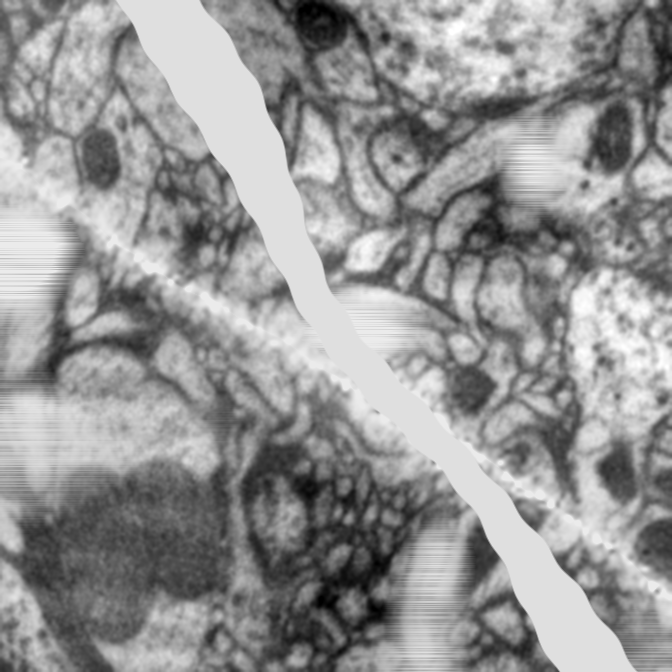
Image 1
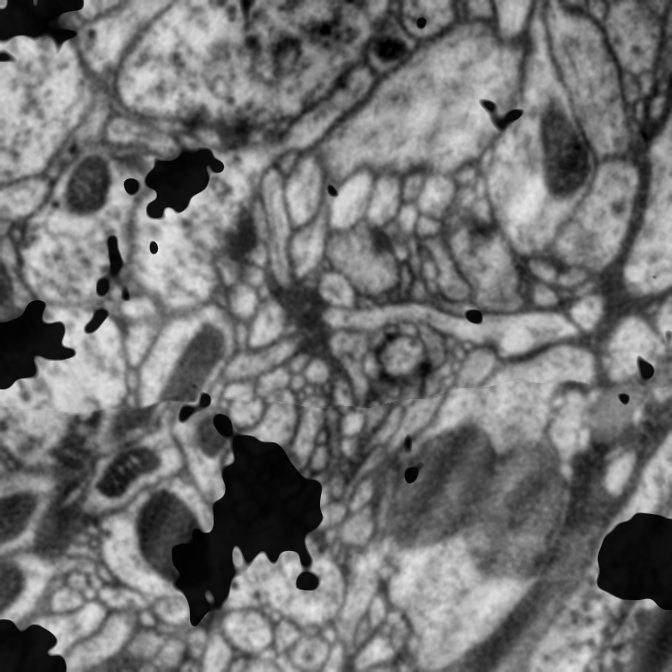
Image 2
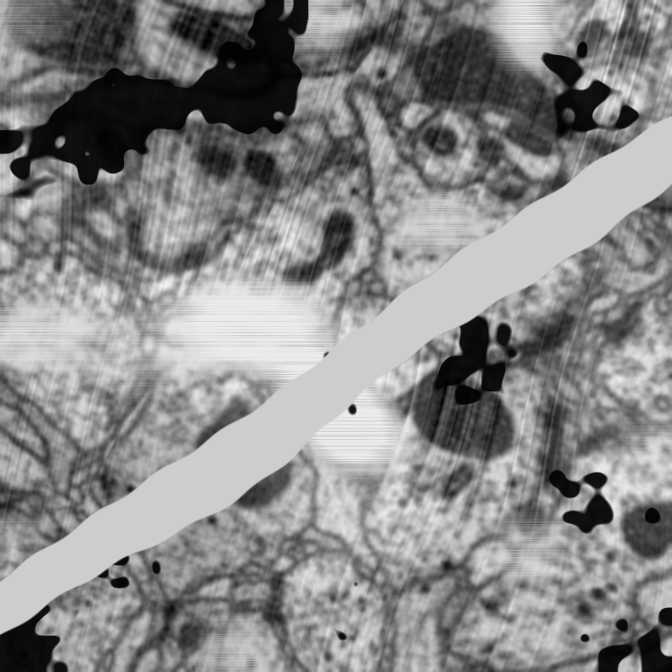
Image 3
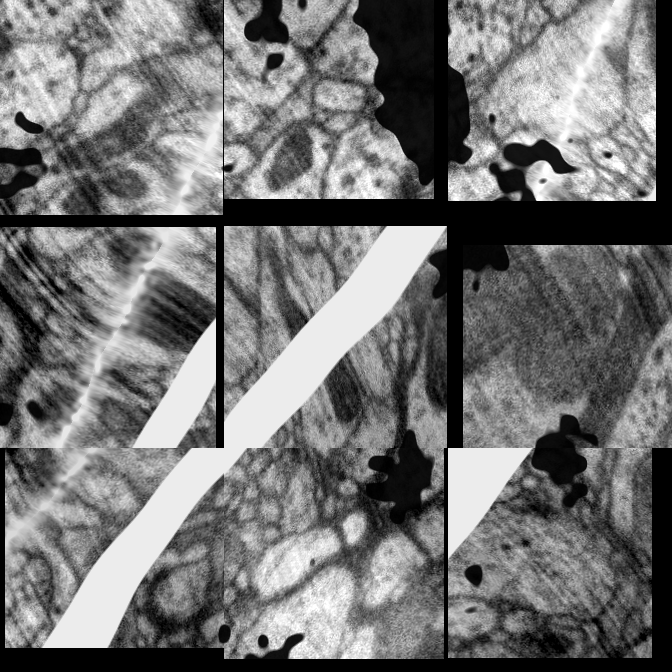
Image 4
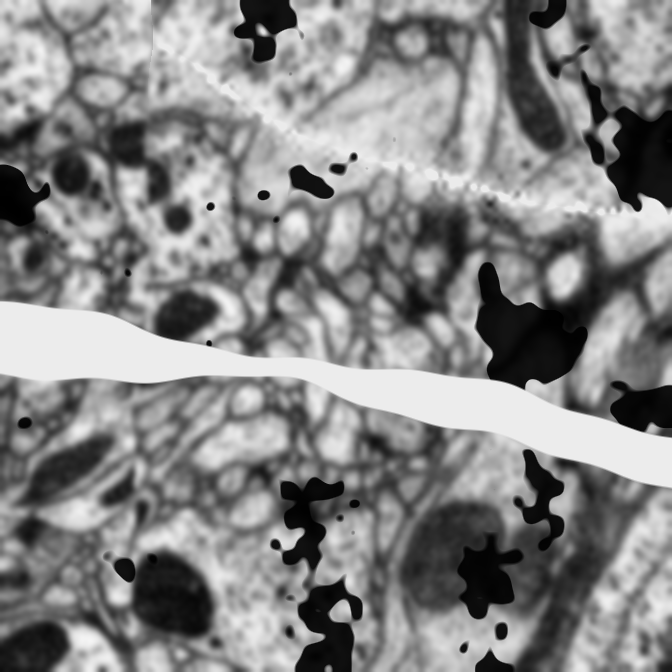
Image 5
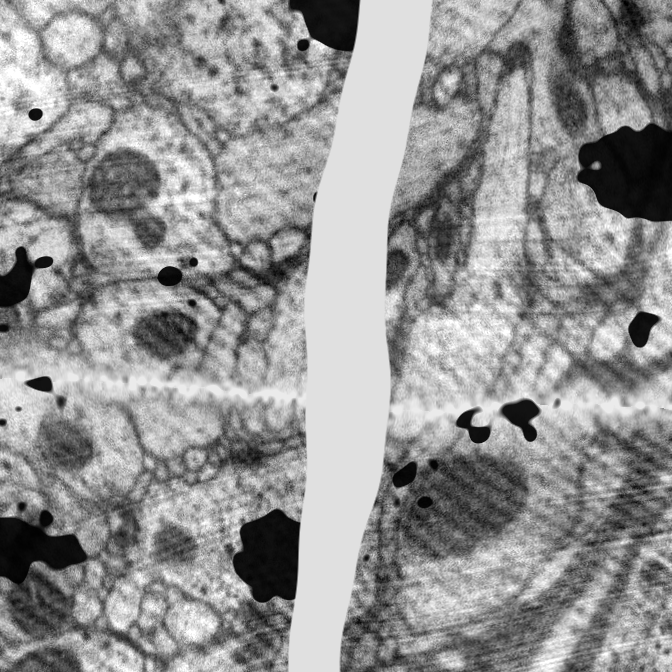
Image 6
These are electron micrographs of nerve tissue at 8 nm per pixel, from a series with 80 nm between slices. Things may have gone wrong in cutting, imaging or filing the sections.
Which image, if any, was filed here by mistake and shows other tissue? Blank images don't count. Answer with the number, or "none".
3

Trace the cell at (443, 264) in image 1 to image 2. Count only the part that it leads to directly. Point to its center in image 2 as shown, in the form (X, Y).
(270, 321)

